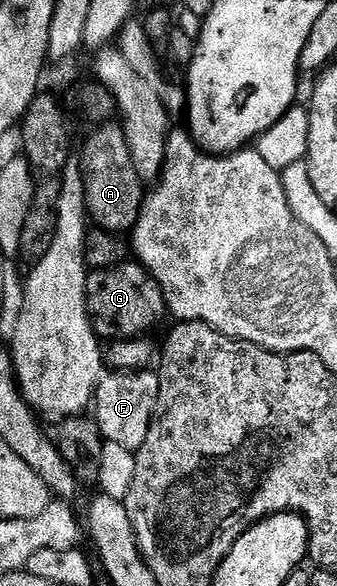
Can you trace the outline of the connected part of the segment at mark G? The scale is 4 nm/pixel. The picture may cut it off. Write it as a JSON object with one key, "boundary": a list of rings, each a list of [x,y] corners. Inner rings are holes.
{"boundary":[[[139,262],[90,271],[85,278],[85,305],[94,332],[105,342],[148,337],[149,331],[167,316],[165,295],[159,282]]]}

